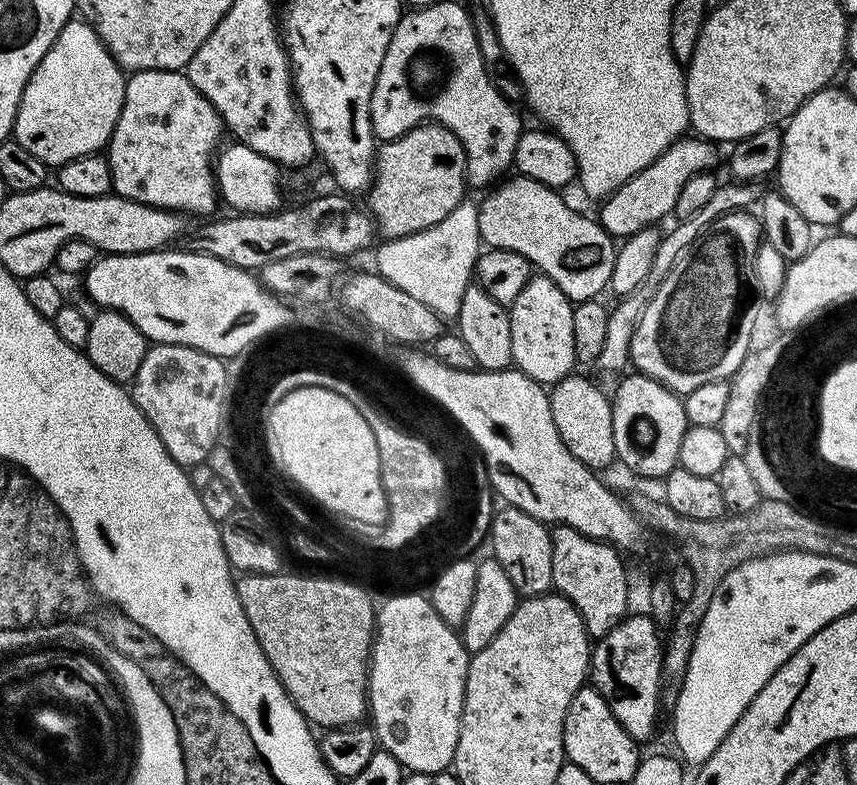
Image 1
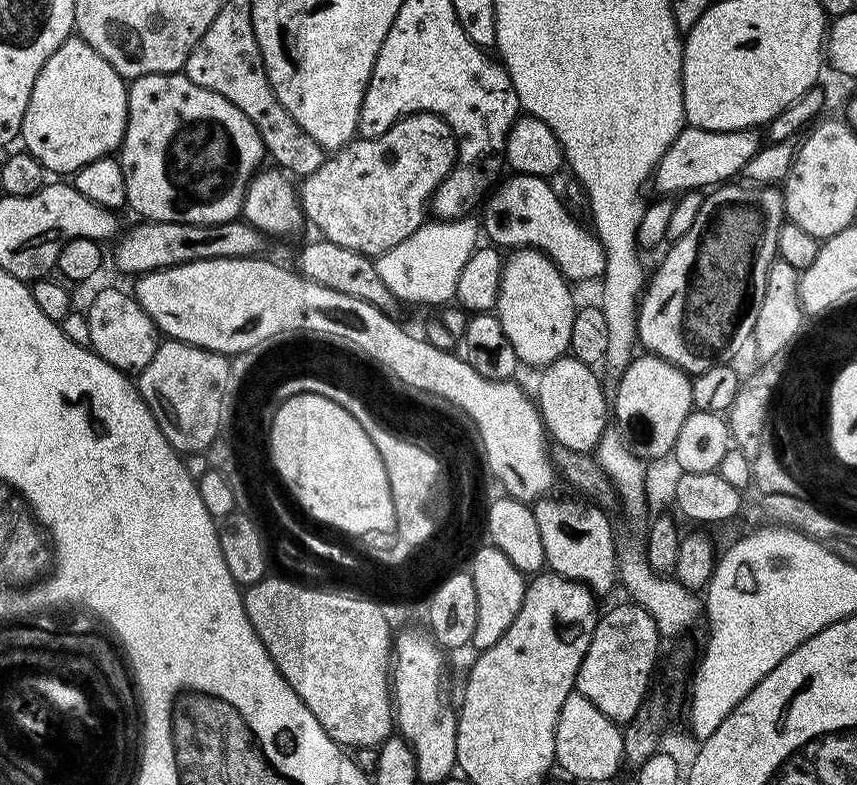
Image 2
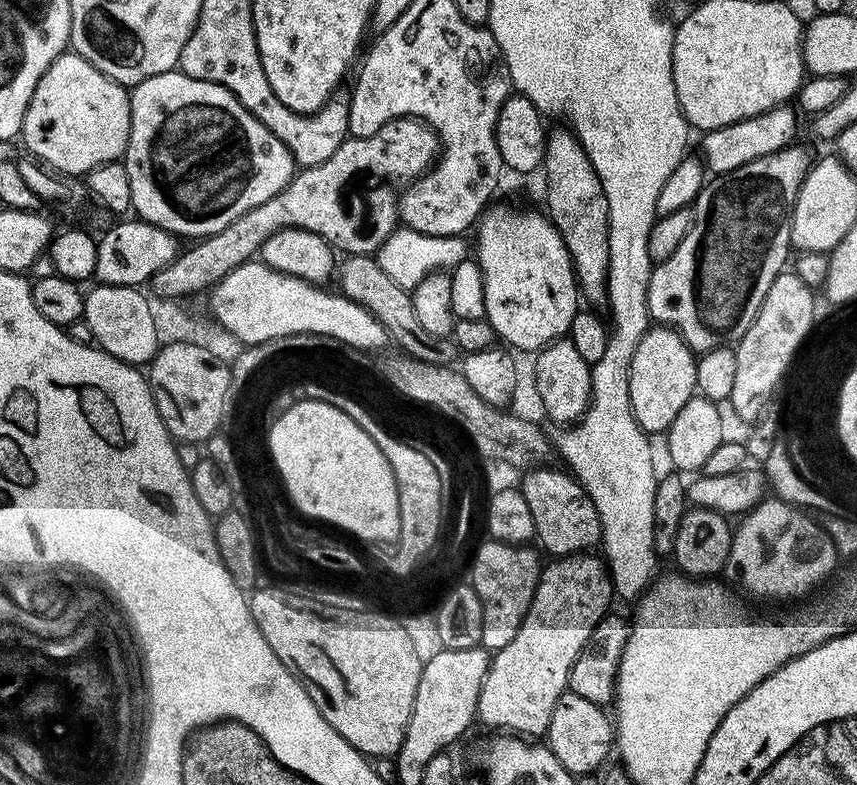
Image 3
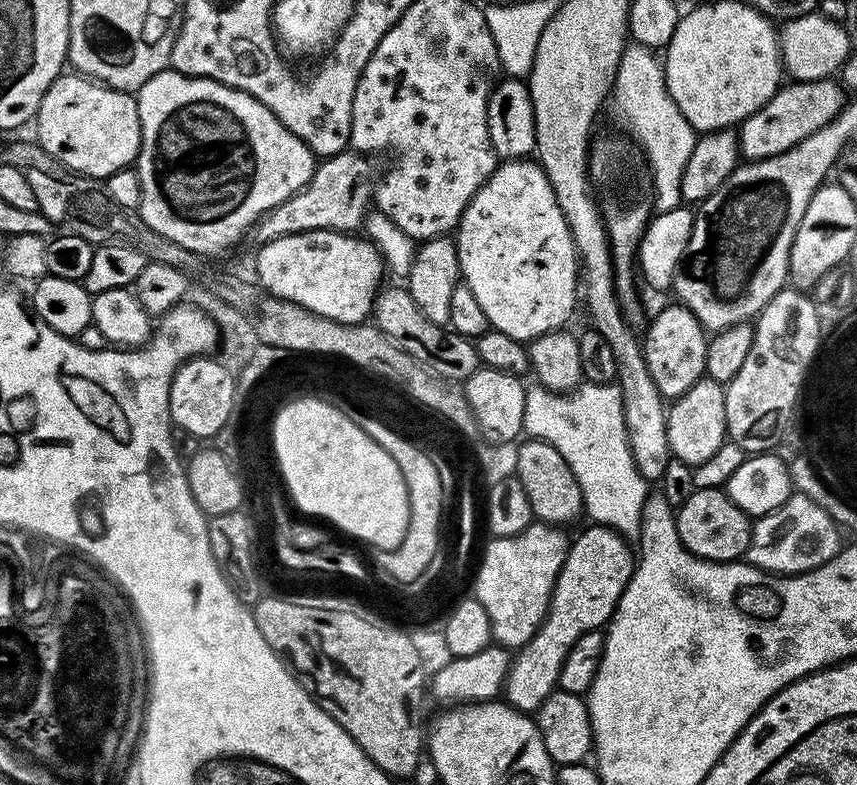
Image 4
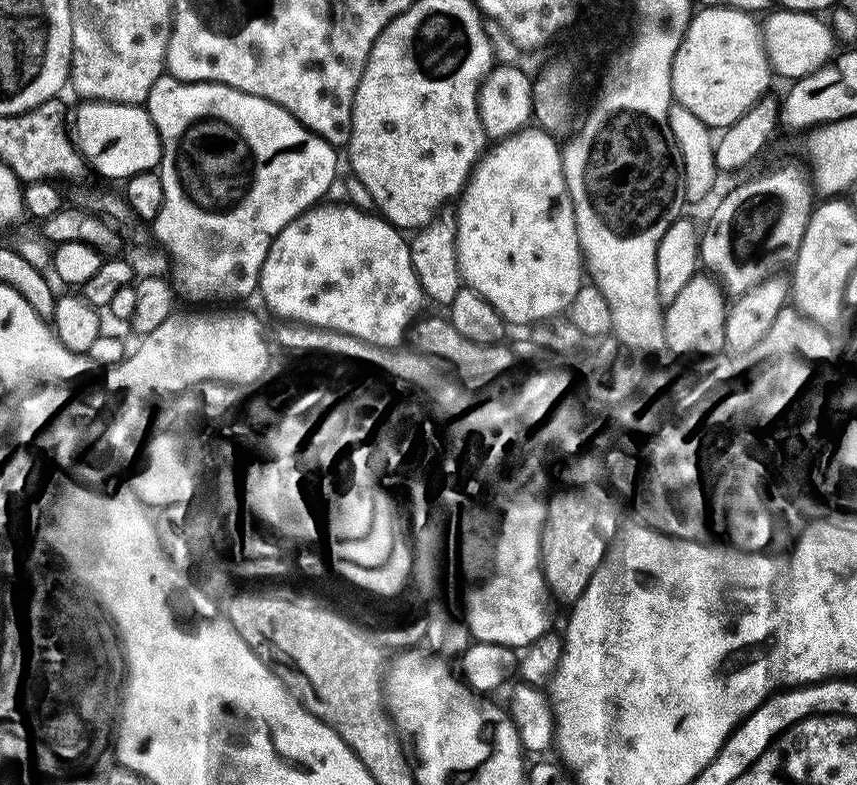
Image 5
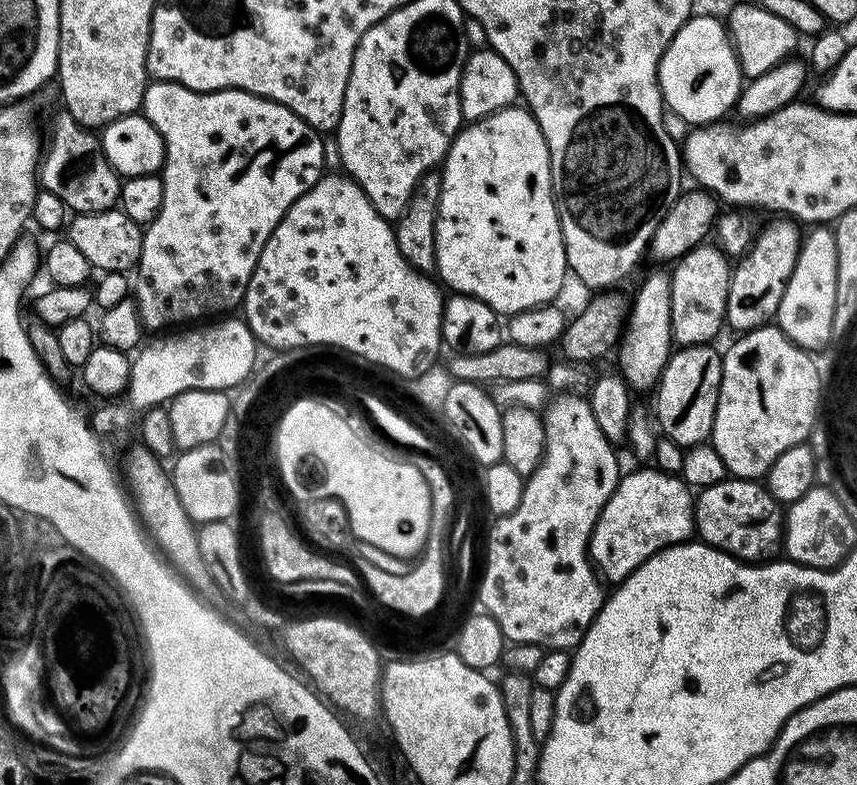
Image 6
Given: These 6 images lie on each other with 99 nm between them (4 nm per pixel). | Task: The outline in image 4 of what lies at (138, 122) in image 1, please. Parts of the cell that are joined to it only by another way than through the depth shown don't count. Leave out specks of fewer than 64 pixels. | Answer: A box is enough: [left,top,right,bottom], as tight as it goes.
[134,70,318,257]

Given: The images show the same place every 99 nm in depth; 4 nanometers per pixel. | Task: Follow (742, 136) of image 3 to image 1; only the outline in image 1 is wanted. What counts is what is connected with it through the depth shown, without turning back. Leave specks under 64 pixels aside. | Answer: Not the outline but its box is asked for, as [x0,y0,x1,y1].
[598,138,717,238]

